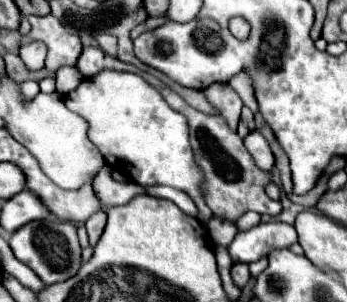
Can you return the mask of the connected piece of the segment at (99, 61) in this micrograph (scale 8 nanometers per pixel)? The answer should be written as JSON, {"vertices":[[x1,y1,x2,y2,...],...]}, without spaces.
{"vertices":[[84,47,80,57,78,57,78,61,76,61,76,69,84,77,94,77,102,69,122,69,122,71,132,71,132,73,140,71,138,67,120,61,118,57,110,57,100,47]]}

